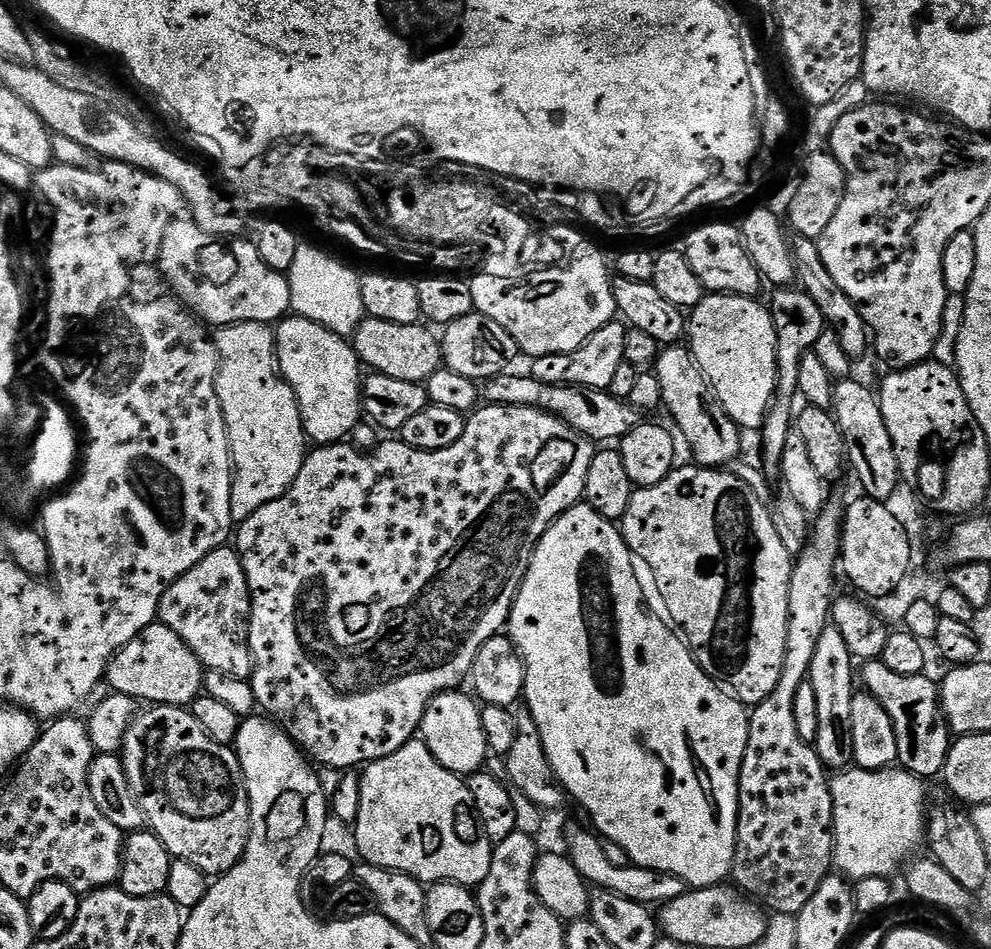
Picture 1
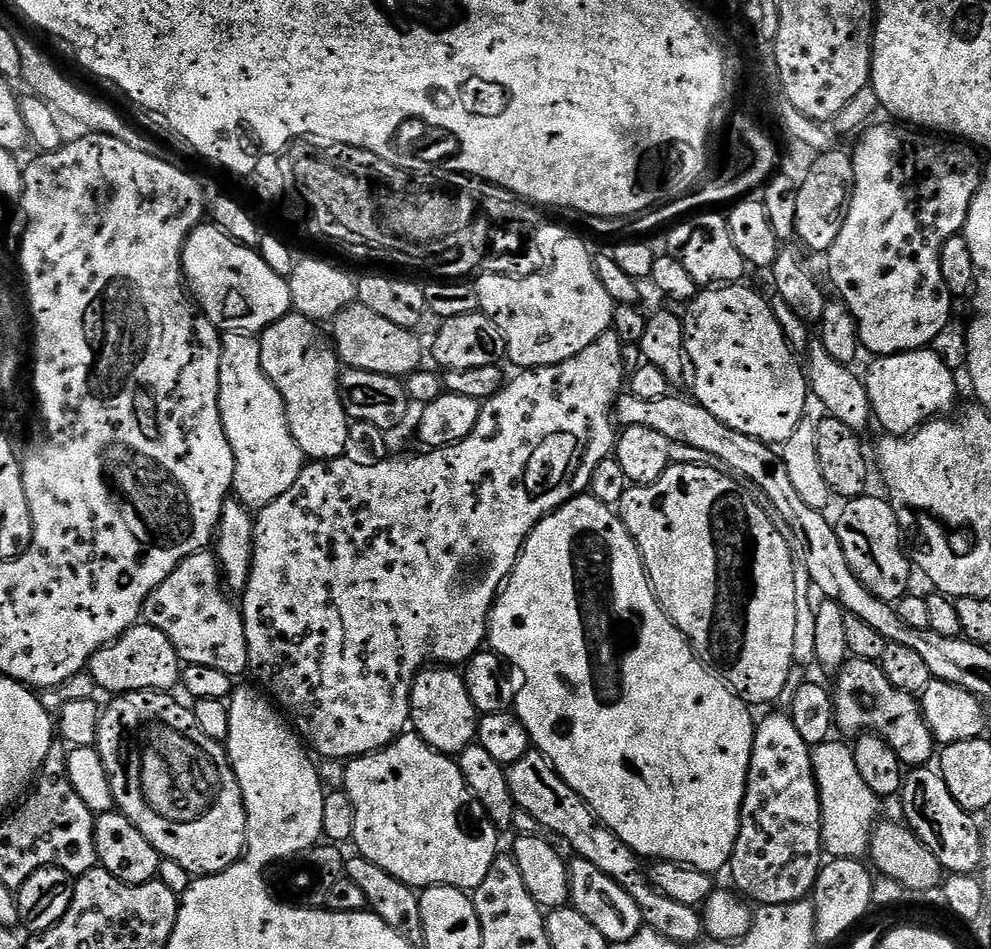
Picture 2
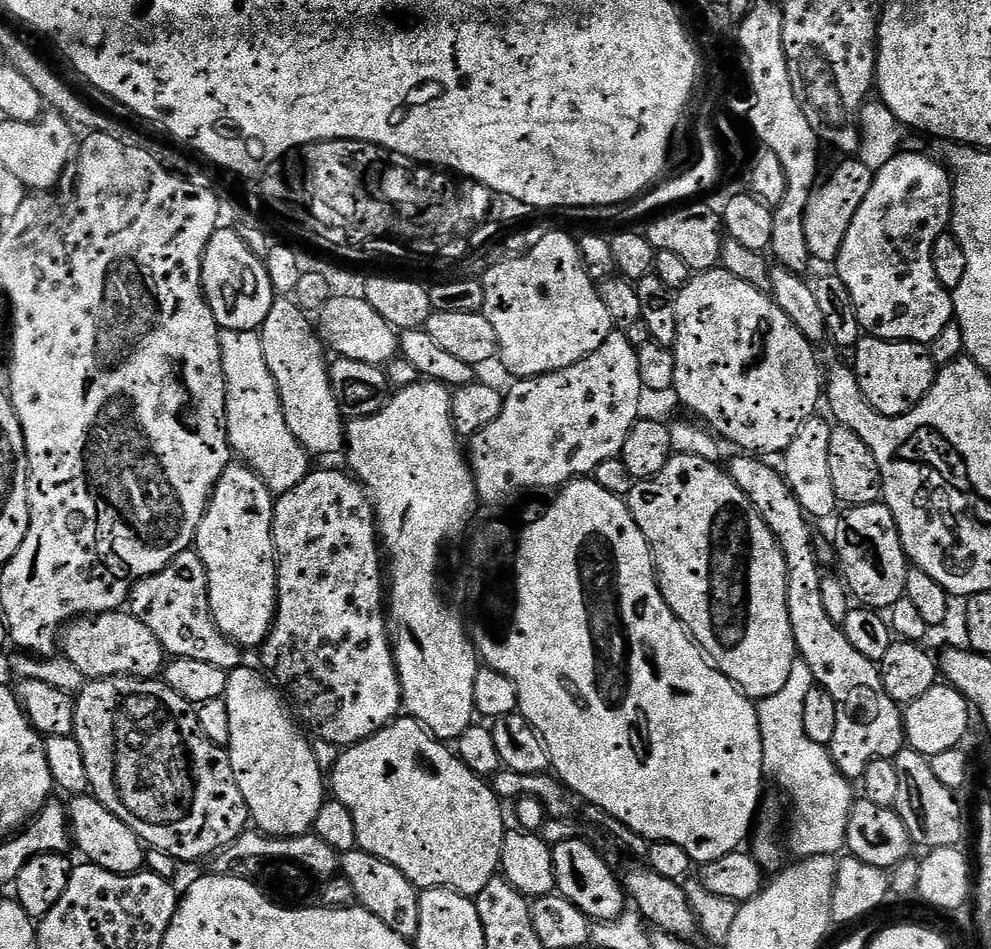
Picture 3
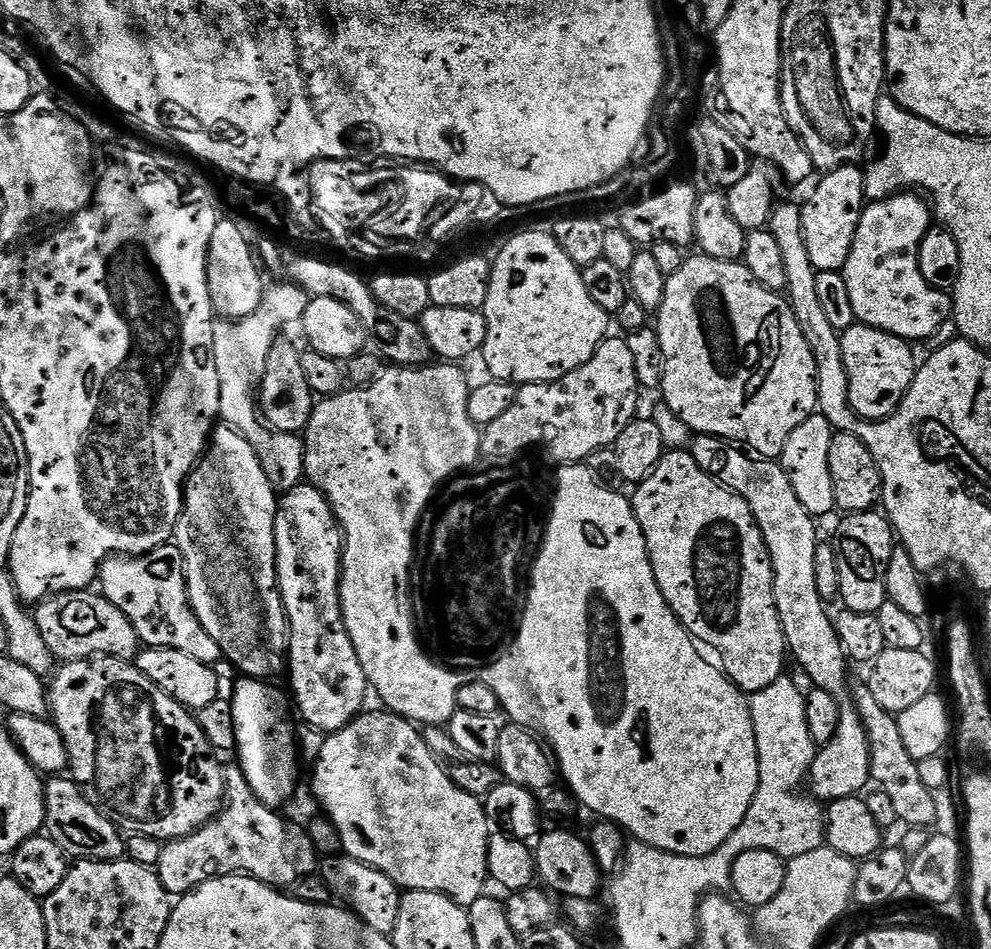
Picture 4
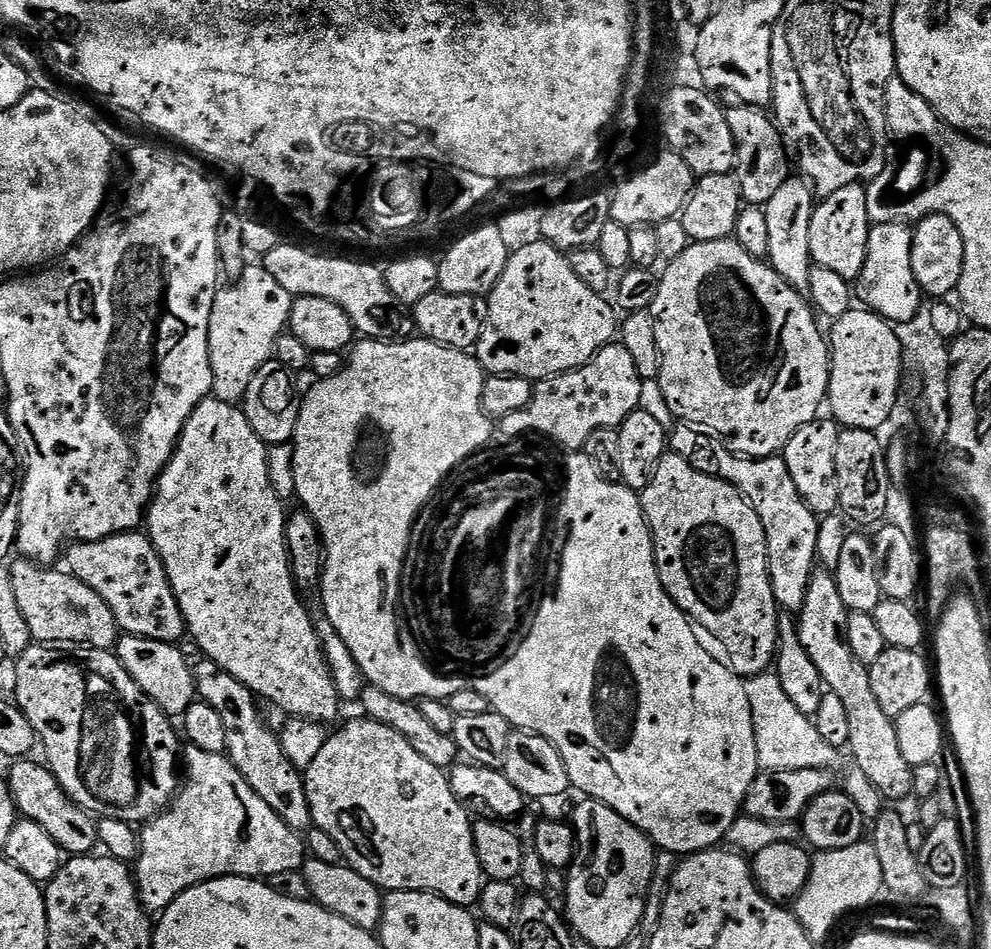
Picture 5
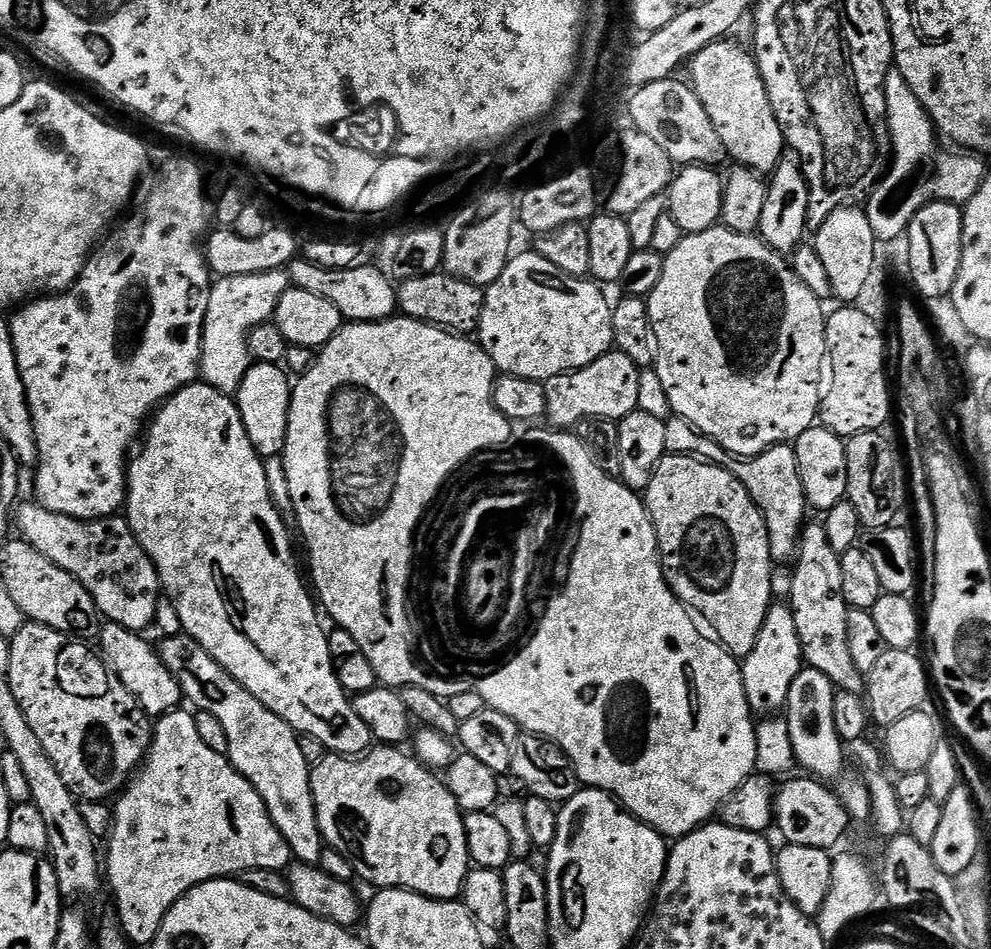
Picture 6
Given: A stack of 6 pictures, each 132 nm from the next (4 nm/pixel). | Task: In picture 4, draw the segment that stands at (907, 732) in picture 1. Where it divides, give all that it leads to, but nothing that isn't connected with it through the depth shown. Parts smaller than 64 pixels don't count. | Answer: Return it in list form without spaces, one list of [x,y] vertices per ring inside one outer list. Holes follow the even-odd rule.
[[[697,435],[691,441],[690,451],[700,468],[717,477],[724,487],[739,494],[750,506],[772,559],[774,602],[782,622],[787,651],[812,679],[811,683],[834,694],[840,704],[838,734],[817,751],[808,772],[806,784],[812,787],[809,788],[811,795],[821,802],[831,802],[863,793],[872,775],[870,742],[850,688],[848,692],[850,661],[844,654],[833,617],[830,612],[828,616],[824,609],[827,608],[826,601],[818,594],[818,578],[814,575],[817,521],[808,513],[806,506],[798,502],[798,494],[794,494],[790,478],[786,478],[784,467],[775,459],[757,458],[743,447],[717,436]]]

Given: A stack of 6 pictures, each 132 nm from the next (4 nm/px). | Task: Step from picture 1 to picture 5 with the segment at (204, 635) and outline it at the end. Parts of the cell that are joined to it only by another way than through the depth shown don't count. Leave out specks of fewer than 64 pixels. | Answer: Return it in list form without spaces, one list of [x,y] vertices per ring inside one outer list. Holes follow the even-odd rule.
[[[143,531],[119,532],[101,540],[86,540],[67,545],[67,571],[90,586],[116,619],[121,633],[158,642],[179,645],[186,636],[184,615],[168,581],[162,558]]]

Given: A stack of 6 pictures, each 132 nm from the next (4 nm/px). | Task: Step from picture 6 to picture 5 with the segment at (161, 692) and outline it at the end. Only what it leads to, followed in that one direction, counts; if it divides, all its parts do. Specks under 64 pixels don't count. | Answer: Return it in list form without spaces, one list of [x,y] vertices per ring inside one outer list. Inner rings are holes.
[[[127,634],[121,635],[114,645],[116,657],[130,678],[134,678],[145,694],[172,718],[183,717],[184,711],[198,700],[196,673],[180,650],[175,644]]]

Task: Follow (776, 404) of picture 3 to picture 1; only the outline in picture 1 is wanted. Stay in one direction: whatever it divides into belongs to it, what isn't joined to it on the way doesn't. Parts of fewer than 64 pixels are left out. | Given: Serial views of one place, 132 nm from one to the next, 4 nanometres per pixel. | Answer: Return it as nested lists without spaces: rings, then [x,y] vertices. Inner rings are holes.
[[[708,294],[686,320],[686,340],[696,365],[741,430],[763,428],[776,395],[776,331],[771,311],[760,302],[751,296]]]

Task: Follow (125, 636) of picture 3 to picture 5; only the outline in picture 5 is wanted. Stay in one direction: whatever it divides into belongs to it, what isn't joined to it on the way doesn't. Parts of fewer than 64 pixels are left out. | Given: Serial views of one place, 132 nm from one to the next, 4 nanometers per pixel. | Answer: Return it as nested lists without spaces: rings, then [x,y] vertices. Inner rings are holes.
[[[23,558],[13,559],[10,564],[18,608],[26,620],[32,640],[56,646],[111,649],[118,639],[118,629],[110,606],[106,606],[106,602],[102,602],[102,598],[98,598],[98,594],[94,594],[94,590],[90,590],[90,586],[82,583],[77,576],[64,570],[55,572],[54,569]]]

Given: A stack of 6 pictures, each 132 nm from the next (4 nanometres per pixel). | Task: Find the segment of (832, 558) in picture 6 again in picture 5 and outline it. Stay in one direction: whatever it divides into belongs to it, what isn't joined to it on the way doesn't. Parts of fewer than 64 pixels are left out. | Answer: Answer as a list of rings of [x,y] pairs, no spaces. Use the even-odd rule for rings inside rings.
[[[820,566],[813,571],[810,586],[806,586],[806,602],[798,610],[796,629],[798,638],[810,654],[810,662],[818,666],[827,691],[838,694],[848,716],[850,738],[847,751],[856,759],[856,768],[888,800],[904,800],[912,796],[912,769],[910,762],[898,747],[895,719],[882,711],[874,689],[870,687],[869,665],[854,658],[850,642],[846,642],[848,607],[842,602],[838,582],[829,569]]]

